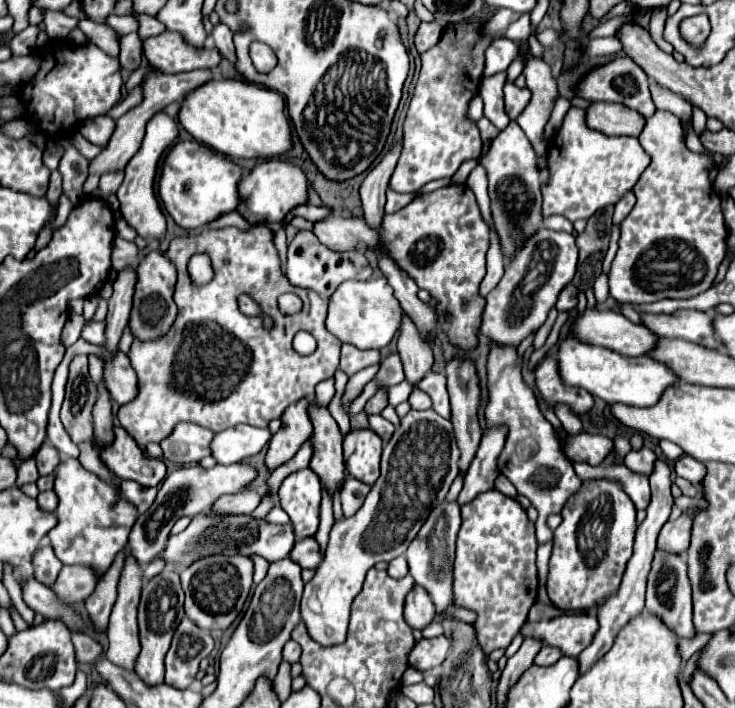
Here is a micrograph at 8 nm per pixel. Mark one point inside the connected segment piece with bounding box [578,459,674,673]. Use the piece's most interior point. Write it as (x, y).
(629, 601)

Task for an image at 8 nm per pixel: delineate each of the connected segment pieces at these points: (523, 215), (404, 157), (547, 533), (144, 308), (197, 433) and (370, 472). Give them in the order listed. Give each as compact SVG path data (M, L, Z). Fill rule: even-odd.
M512 121L490 143L490 151L486 157L480 159L480 163L488 171L488 193L492 199L494 225L502 239L504 257L508 257L510 253L514 253L514 249L518 249L518 245L522 245L522 241L526 241L526 237L532 237L538 231L542 221L540 213L542 195L540 195L540 175L536 169L536 151L530 139Z
M488 5L472 17L478 19L474 23L460 21L446 25L438 45L422 53L420 77L404 121L404 149L390 179L390 187L398 193L412 193L428 181L452 177L462 161L480 157L480 133L476 123L466 119L466 109L468 101L478 93L484 71L484 51L494 39L482 35L482 19L486 11Z
M496 345L488 355L488 393L490 401L486 407L488 427L504 423L508 425L508 439L498 459L500 473L504 473L520 495L526 495L532 505L538 509L536 519L536 537L540 541L552 539L552 529L546 525L546 519L554 513L560 513L566 501L580 489L582 481L574 473L572 463L560 451L560 443L554 437L554 427L540 413L532 389L522 379L522 359L518 359L516 349L506 349Z
M150 251L140 261L136 273L138 273L138 283L136 283L134 305L130 313L130 329L134 337L148 341L166 333L166 329L170 329L170 325L176 319L176 303L172 299L174 285L176 285L176 265L172 265L164 253Z
M180 423L176 425L174 433L162 441L164 459L178 463L178 465L190 465L198 463L200 459L208 457L210 443L214 439L214 431L206 427L198 427L194 423Z
M356 429L344 437L346 471L366 485L374 485L380 473L382 439L370 429Z

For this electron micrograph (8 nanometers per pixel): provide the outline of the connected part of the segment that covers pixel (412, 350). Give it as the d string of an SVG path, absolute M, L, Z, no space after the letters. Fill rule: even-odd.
M406 317L406 321L402 321L402 329L398 335L398 353L404 363L406 381L410 385L420 383L420 379L432 369L432 363L434 363L432 349L426 343L422 343L410 317Z

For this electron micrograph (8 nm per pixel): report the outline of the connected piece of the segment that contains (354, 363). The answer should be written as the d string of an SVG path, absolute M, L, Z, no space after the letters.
M342 345L342 357L338 369L346 375L354 375L364 367L378 365L382 361L380 351L360 351L354 345Z

